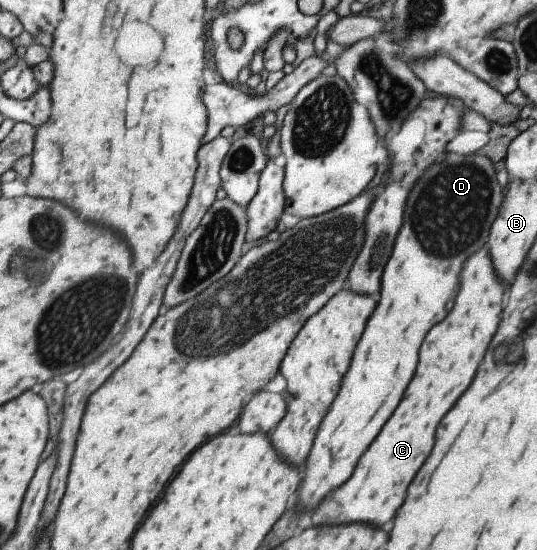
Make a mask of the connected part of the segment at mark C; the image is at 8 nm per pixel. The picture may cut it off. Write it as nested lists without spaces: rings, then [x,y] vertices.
[[[481,247],[467,257],[459,271],[459,291],[447,317],[429,329],[421,347],[419,361],[403,399],[387,419],[369,449],[359,457],[353,475],[323,498],[313,513],[313,525],[371,523],[383,525],[403,504],[405,489],[417,469],[427,459],[433,445],[433,431],[439,419],[451,409],[455,399],[471,383],[475,369],[495,333],[505,300],[507,285],[500,282],[488,249]]]

